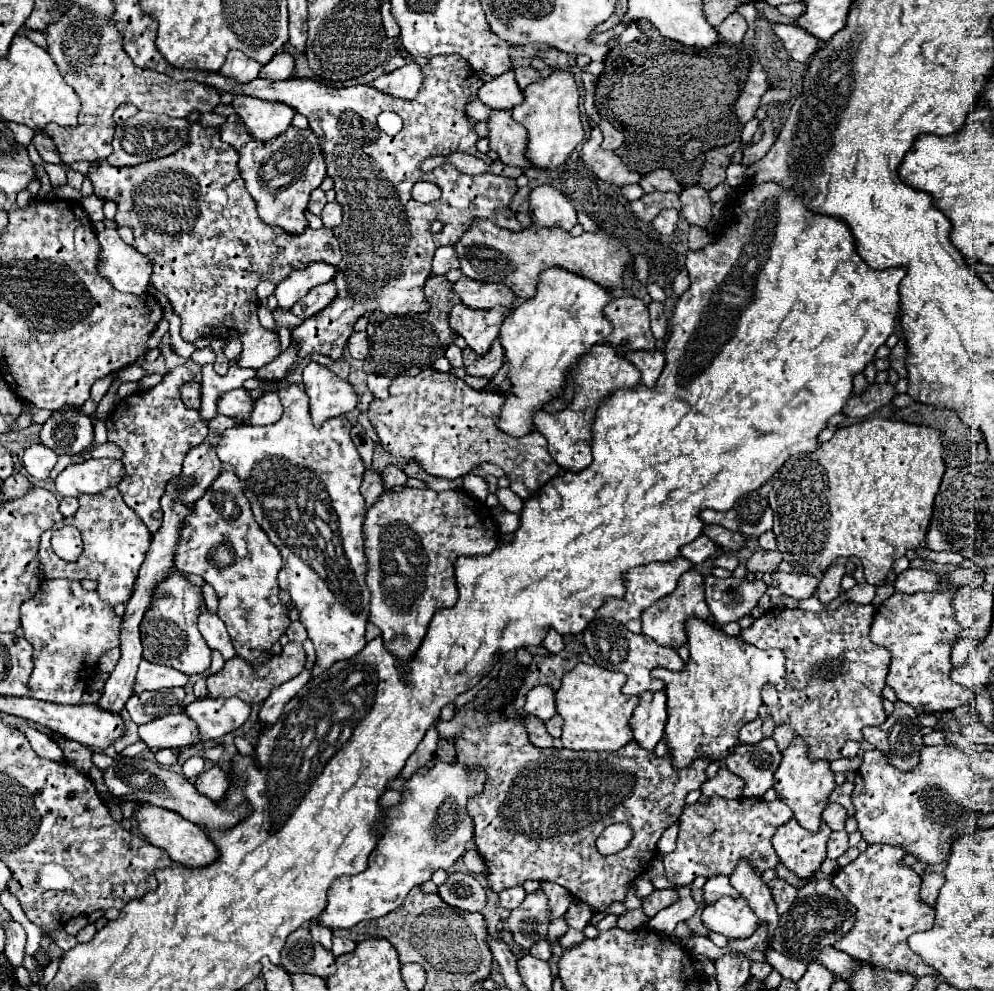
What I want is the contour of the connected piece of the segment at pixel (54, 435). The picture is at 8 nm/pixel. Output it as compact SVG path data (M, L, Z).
M63 408L43 424L41 444L57 454L81 454L93 444L93 422L79 408Z

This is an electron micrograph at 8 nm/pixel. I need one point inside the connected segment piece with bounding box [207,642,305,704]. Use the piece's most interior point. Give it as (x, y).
(253, 685)

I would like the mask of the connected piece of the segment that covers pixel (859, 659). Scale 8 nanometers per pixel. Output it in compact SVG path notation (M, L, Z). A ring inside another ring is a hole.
M845 602L837 610L821 610L821 612L805 612L805 610L787 610L787 608L771 608L761 618L757 618L749 628L739 632L739 638L745 644L753 644L759 648L779 648L787 662L785 674L785 690L777 692L771 686L771 698L763 698L771 718L775 720L773 740L777 742L779 752L783 752L795 736L801 736L809 746L809 760L837 760L841 758L841 748L847 740L861 742L861 728L865 726L881 726L885 722L883 698L881 690L885 688L885 678L889 674L891 656L885 648L873 644L869 640L869 628L873 623L875 608L872 604L853 604Z

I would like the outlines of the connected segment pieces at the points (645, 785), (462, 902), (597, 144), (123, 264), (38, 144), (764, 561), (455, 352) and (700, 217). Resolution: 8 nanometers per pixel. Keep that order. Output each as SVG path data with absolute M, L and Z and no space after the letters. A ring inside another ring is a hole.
M511 658L511 660L505 660L505 662L503 662L503 664L501 664L501 670L499 670L499 674L497 674L497 676L495 676L495 678L493 678L493 680L491 680L491 682L489 682L489 684L487 684L487 686L485 686L485 688L481 688L481 690L479 690L479 692L477 692L477 696L475 696L475 700L471 700L471 702L467 702L467 704L465 704L465 706L461 706L461 708L455 708L455 714L453 714L453 718L451 718L451 720L449 720L449 722L445 722L445 720L439 720L439 722L437 722L437 732L439 732L439 736L443 736L443 738L455 738L455 750L457 750L457 760L459 760L459 762L461 762L461 764L465 764L465 766L473 766L473 768L475 768L475 766L481 766L481 768L483 768L483 770L485 770L485 772L487 772L487 776L489 776L489 778L487 778L487 784L485 784L485 790L483 790L483 792L481 792L481 794L479 794L479 796L475 796L475 798L473 798L473 800L469 800L469 804L467 804L467 812L469 812L469 816L471 816L471 818L473 818L473 844L475 844L475 848L477 848L477 852L479 852L479 856L483 856L483 860L485 860L485 866L487 866L487 884L489 884L489 888L491 888L491 890L493 890L493 892L501 892L501 890L507 890L507 888L513 888L513 886L521 886L521 884L523 884L523 882L525 882L525 880L539 880L539 882L543 882L543 880L549 880L549 882L555 882L555 884L559 884L559 886L563 886L563 888L565 888L565 890L567 890L567 892L569 892L569 894L573 894L573 896L575 896L575 898L577 898L577 900L581 900L581 902L585 902L585 904L589 904L589 906L591 906L591 908L593 908L593 912L605 912L605 910L607 910L607 908L609 908L609 906L611 906L611 904L613 904L613 902L625 902L625 898L627 898L627 892L629 892L629 884L631 884L631 882L633 882L633 880L635 880L635 878L637 878L637 876L641 876L641 874L643 874L643 872L645 872L645 870L647 870L647 864L649 864L649 862L651 862L651 860L653 860L653 858L655 858L655 856L657 856L657 842L659 842L659 838L661 838L661 834L663 834L663 832L665 832L665 830L667 830L667 828L669 828L669 826L673 826L673 824L677 824L677 822L679 822L679 816L681 816L681 812L683 812L683 808L685 808L685 796L687 796L687 794L689 794L689 792L691 792L691 790L697 790L697 788L701 788L701 784L703 784L703 782L705 782L705 780L707 780L707 778L705 778L705 768L707 768L707 766L709 766L709 762L707 762L707 760L705 760L705 758L699 758L699 760L695 760L695 762L693 762L693 766L689 766L689 768L683 768L683 770L675 770L675 768L673 768L673 764L671 764L671 756L669 756L669 754L667 754L667 756L665 756L665 758L657 758L657 756L655 756L655 754L653 754L653 752L647 752L647 750L643 750L643 748L641 748L641 746L639 746L639 744L635 744L635 742L629 742L629 744L625 744L625 746L623 746L623 748L621 748L621 750L615 750L615 752L577 752L577 750L567 750L567 748L537 748L537 746L533 746L533 744L531 744L531 742L529 742L529 738L527 738L527 732L525 732L525 726L523 726L523 724L521 724L521 720L525 720L525 718L523 718L523 716L517 716L517 718L509 718L509 716L505 716L505 706L507 706L507 704L509 704L509 702L511 702L511 700L513 700L513 696L515 696L515 692L517 692L517 690L519 690L519 688L521 688L521 686L523 686L523 678L525 678L525 674L527 674L527 670L529 670L529 668L523 668L523 666L521 666L521 664L517 664L517 660L515 660L515 658ZM507 690L511 690L511 692L513 692L513 694L511 694L511 696L509 696L509 702L505 702L505 704L503 704L503 706L499 706L499 708L495 708L495 710L479 710L479 708L483 708L483 706L489 706L489 704L491 704L491 700L493 700L493 698L495 698L495 696L497 696L497 694L499 694L499 692L507 692ZM615 822L627 822L627 824L629 824L629 826L631 826L631 828L633 828L633 840L631 840L631 844L629 844L629 846L627 846L627 848L625 848L625 850L621 850L621 852L617 852L617 854L613 854L613 856L603 856L603 854L599 854L599 850L597 850L597 846L595 846L595 840L597 840L597 836L599 836L599 834L601 834L601 832L603 832L603 830L605 830L605 828L607 828L607 826L609 826L609 824L615 824Z
M453 872L447 880L439 886L437 894L441 894L443 902L467 912L481 912L487 904L485 890L481 884L465 872Z
M591 122L591 138L583 144L583 150L581 150L581 158L587 166L593 168L593 172L609 182L609 184L615 184L615 186L625 186L625 184L637 184L641 180L641 174L629 170L621 158L615 154L615 152L607 152L601 148L601 130L595 122Z
M105 228L97 234L97 238L101 244L99 272L109 278L119 292L131 292L137 296L147 292L153 270L153 264L147 260L147 256L125 244L117 230Z
M35 134L33 136L33 144L35 144L35 150L39 152L43 162L47 162L47 164L61 164L59 152L57 152L53 140L47 134Z
M759 550L759 552L755 552L749 558L749 562L747 562L745 568L747 568L747 572L753 572L753 574L757 574L757 572L761 572L761 574L769 572L769 574L773 574L779 564L781 564L781 552Z
M451 344L449 348L447 348L447 352L445 352L445 358L449 360L449 364L453 366L453 368L461 368L463 366L463 358L461 358L461 350L455 346L455 344Z
M691 186L685 188L681 194L681 216L687 220L691 226L705 228L711 220L711 200L707 190L701 186Z

